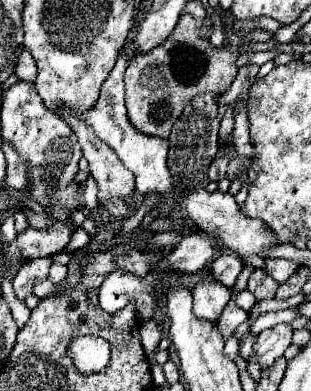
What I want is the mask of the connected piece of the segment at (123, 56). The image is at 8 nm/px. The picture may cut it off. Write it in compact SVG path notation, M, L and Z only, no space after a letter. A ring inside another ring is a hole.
M122 50L120 56L118 56L116 66L112 68L112 72L108 74L106 82L102 84L98 104L90 112L82 114L80 118L86 120L86 124L94 128L96 136L102 138L106 144L110 144L118 152L122 164L132 170L132 174L136 176L136 192L138 194L148 194L148 192L166 194L166 192L172 190L172 174L170 174L170 170L166 166L168 140L140 134L130 124L130 120L126 116L126 106L124 106L124 68L128 66L128 60L130 60L128 54Z

